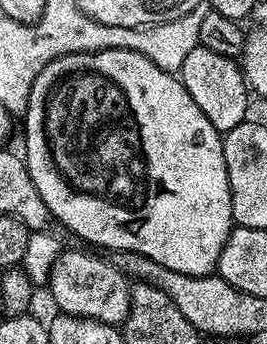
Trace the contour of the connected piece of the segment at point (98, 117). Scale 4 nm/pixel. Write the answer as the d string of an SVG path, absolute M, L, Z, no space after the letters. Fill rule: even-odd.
M108 48L87 54L61 54L42 69L40 76L36 76L30 89L30 98L26 101L24 117L26 117L24 161L32 176L32 184L36 184L40 200L48 204L48 212L55 223L67 226L76 237L91 242L86 244L106 252L112 250L140 252L140 256L148 256L148 260L156 260L156 264L164 264L164 268L172 268L172 272L188 276L204 278L215 273L220 252L228 240L230 231L235 227L228 168L224 164L223 135L216 128L212 128L212 124L208 124L208 116L204 116L204 112L196 108L196 100L188 96L181 81L171 71L156 68L156 64L148 60L148 56L124 48Z

